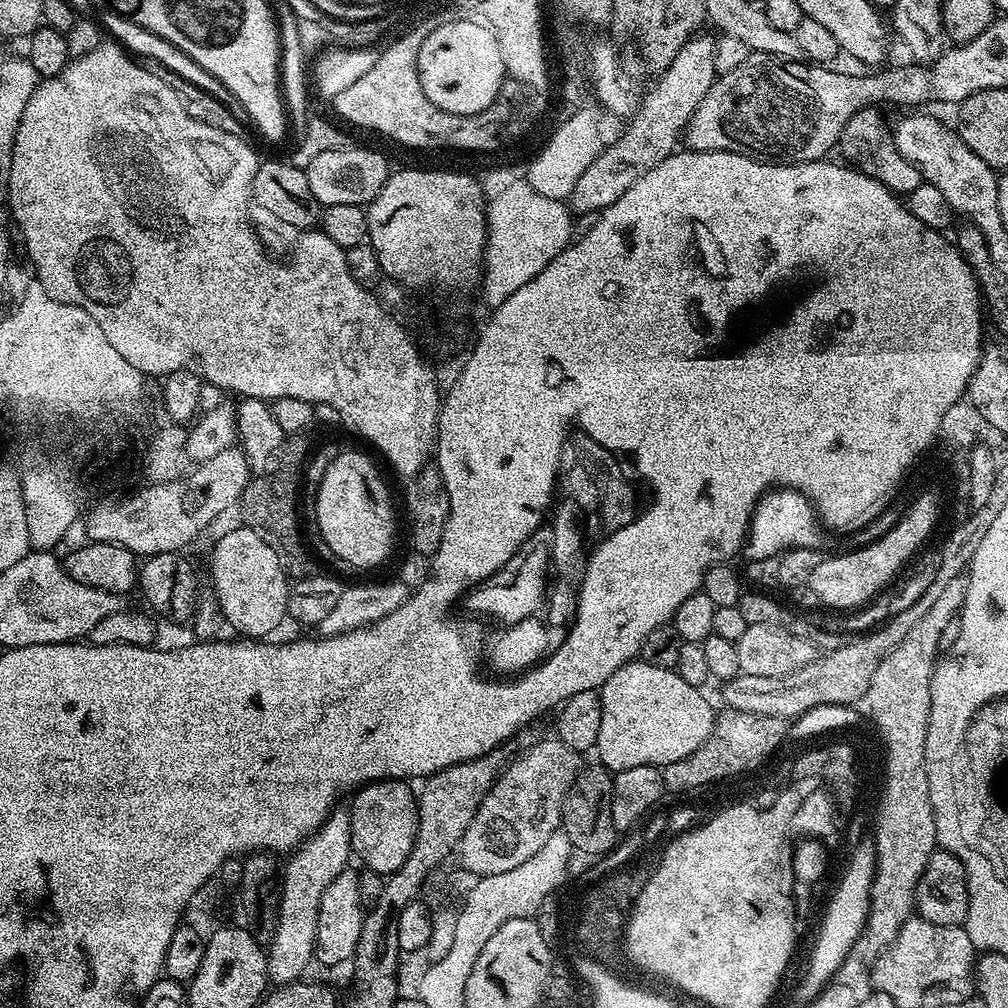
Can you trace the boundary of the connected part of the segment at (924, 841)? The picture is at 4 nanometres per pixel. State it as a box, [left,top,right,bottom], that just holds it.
[843,574,968,977]

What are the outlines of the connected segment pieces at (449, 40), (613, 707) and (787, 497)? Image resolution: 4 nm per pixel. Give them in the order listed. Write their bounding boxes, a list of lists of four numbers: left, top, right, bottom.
[[416,21,506,114],[595,662,717,774],[743,489,830,561]]

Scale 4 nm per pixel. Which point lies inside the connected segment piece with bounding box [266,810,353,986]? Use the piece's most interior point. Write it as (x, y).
(320, 858)

